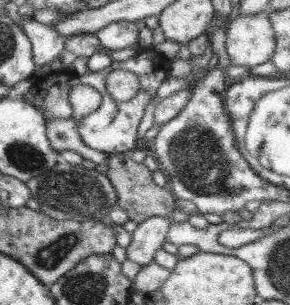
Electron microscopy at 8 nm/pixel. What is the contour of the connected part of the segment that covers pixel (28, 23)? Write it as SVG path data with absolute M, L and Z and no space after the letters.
M21 16L22 30L32 44L33 61L36 67L53 65L61 51L65 49L65 37L50 25L33 18Z

